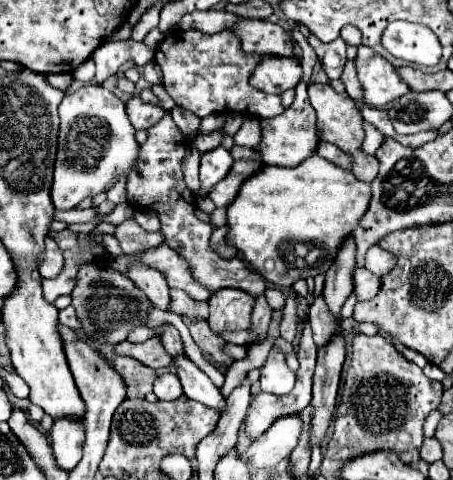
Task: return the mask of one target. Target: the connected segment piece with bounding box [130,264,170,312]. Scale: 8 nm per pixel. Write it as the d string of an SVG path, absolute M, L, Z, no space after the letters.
M134 264L130 266L130 280L142 288L146 292L146 296L150 298L150 302L164 310L164 312L170 312L170 292L168 292L168 284L164 280L164 276L154 270L154 268L148 268L144 264Z

